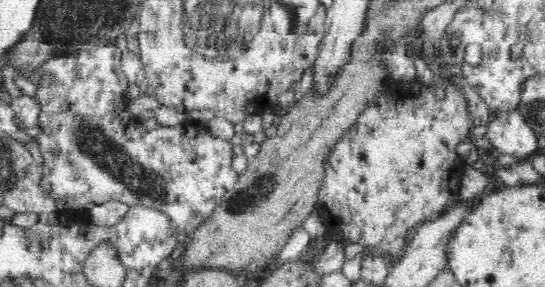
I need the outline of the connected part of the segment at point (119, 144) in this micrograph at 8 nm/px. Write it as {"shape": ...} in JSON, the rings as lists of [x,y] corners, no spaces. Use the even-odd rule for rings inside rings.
{"shape":[[[107,44],[107,46],[99,46],[99,48],[91,48],[91,50],[70,50],[65,52],[63,56],[51,56],[49,60],[41,62],[37,68],[33,70],[18,70],[16,74],[31,81],[37,90],[32,99],[37,102],[39,107],[39,116],[37,116],[36,127],[41,129],[37,134],[38,147],[43,156],[43,166],[41,166],[41,178],[39,178],[40,186],[47,196],[54,200],[61,200],[69,210],[80,212],[85,204],[94,203],[97,205],[107,201],[121,201],[123,203],[133,205],[143,205],[149,208],[159,209],[171,217],[171,221],[177,225],[177,230],[188,234],[189,236],[198,230],[199,226],[203,226],[203,222],[208,220],[214,214],[215,208],[219,206],[219,202],[229,194],[234,185],[240,180],[239,174],[233,170],[233,143],[211,134],[203,126],[194,125],[184,122],[173,128],[169,126],[159,125],[153,130],[144,130],[140,127],[139,118],[127,112],[129,106],[129,97],[127,97],[127,84],[130,84],[121,69],[121,46],[117,44]],[[49,76],[47,82],[43,82],[43,78]]]}

